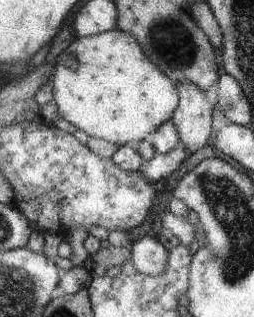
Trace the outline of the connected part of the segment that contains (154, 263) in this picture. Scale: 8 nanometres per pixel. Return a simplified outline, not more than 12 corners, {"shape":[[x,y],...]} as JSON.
{"shape":[[151,233],[130,250],[137,272],[163,275],[169,263],[166,248]]}

